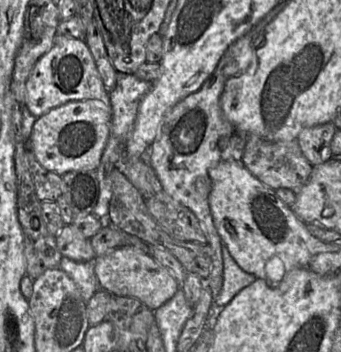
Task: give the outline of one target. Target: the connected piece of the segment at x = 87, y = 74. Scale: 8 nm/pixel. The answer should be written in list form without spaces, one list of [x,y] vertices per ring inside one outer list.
[[[56,34],[51,49],[36,62],[26,81],[25,107],[38,118],[69,101],[101,102],[111,111],[109,91],[84,39]]]

